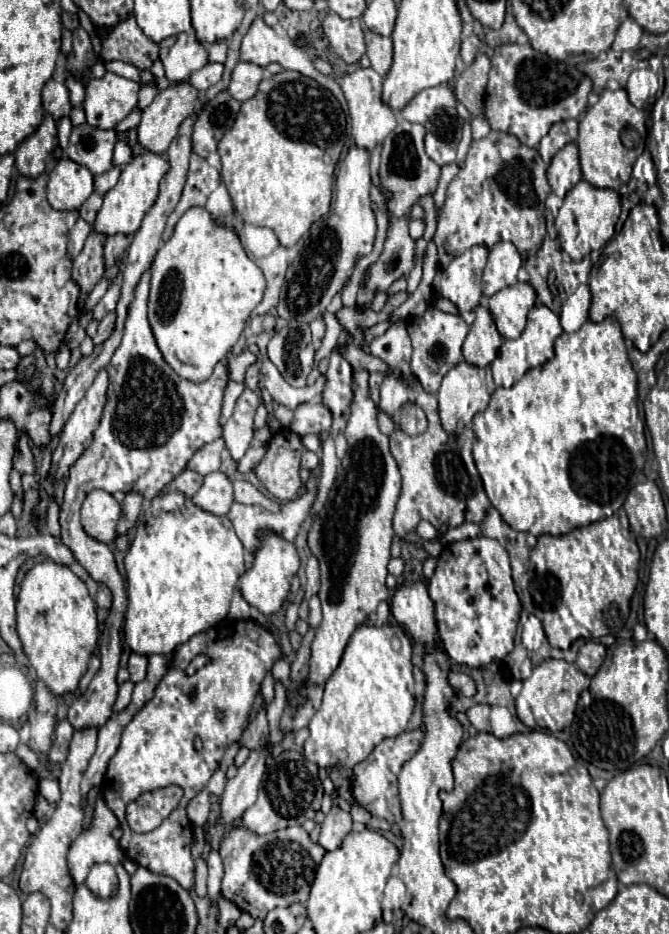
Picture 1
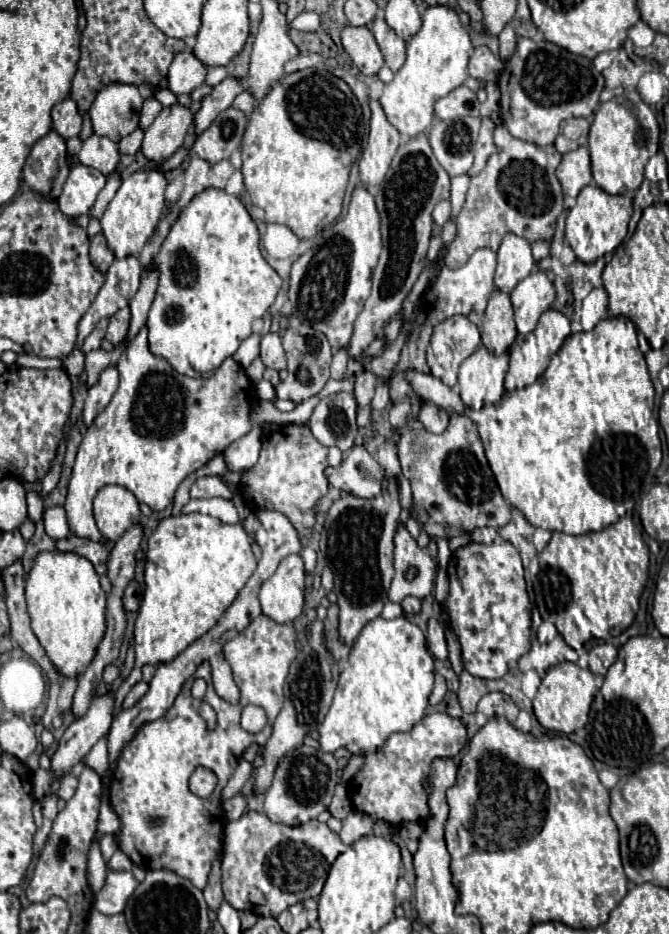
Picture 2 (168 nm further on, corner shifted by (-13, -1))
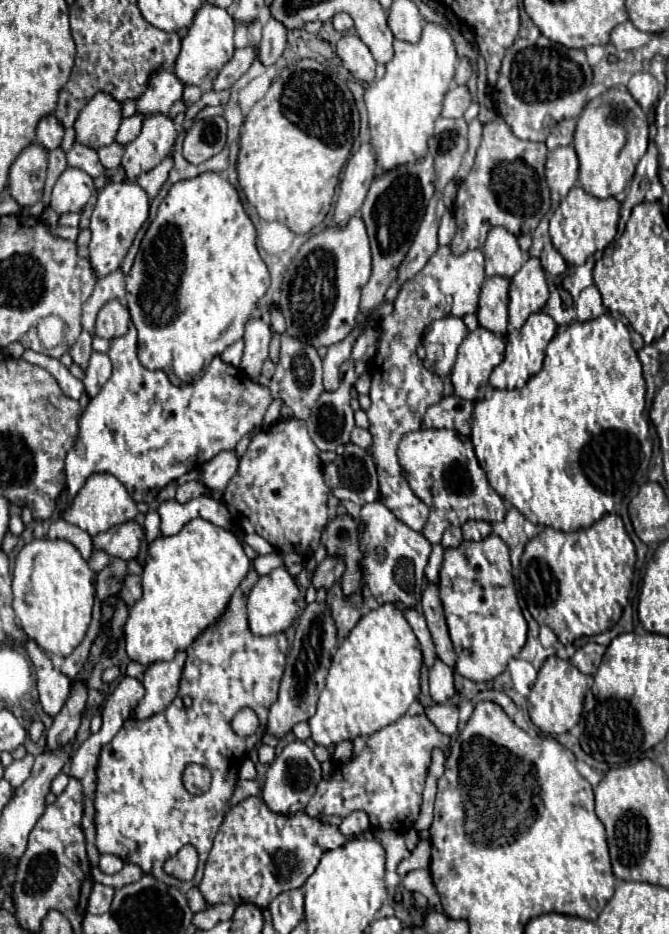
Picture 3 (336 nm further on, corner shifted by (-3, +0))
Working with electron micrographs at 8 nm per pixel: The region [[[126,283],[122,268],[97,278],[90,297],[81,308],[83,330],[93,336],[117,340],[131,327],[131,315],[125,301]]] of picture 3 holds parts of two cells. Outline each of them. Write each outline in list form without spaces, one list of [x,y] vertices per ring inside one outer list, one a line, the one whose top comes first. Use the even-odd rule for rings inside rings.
[[[122,268],[108,273],[104,277],[97,278],[96,285],[90,297],[82,304],[81,324],[83,330],[88,330],[89,333],[93,333],[95,331],[95,322],[102,306],[108,303],[108,301],[125,301],[125,296],[126,283]]]
[[[121,300],[108,301],[98,313],[93,336],[108,339],[111,342],[122,338],[130,327],[131,315],[126,303]]]

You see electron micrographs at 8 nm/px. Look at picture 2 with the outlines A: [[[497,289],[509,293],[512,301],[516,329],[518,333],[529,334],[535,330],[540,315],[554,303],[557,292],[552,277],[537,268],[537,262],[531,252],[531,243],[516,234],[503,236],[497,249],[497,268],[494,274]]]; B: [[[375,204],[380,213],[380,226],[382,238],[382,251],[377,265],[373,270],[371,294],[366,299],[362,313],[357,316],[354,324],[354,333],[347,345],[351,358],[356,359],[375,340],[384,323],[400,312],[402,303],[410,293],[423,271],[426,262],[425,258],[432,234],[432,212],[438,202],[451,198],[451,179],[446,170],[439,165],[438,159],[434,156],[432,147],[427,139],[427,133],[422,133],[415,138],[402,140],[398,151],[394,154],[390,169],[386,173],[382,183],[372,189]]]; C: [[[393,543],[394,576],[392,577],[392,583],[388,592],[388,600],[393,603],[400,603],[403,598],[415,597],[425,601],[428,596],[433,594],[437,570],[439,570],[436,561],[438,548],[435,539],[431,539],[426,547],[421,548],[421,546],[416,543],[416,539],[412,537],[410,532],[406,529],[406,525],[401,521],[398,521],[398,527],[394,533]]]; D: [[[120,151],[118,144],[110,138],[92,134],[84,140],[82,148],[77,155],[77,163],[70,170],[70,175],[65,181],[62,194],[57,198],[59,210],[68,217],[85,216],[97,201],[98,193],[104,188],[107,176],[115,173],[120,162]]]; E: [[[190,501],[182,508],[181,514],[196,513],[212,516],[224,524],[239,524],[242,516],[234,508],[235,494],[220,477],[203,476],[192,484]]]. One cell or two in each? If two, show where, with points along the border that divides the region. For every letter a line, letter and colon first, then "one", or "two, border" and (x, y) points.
A: two, border (536, 269), (526, 275), (509, 293)
B: one
C: one
D: two, border (77, 162), (98, 169), (106, 177)
E: two, border (191, 499), (218, 496), (233, 500)

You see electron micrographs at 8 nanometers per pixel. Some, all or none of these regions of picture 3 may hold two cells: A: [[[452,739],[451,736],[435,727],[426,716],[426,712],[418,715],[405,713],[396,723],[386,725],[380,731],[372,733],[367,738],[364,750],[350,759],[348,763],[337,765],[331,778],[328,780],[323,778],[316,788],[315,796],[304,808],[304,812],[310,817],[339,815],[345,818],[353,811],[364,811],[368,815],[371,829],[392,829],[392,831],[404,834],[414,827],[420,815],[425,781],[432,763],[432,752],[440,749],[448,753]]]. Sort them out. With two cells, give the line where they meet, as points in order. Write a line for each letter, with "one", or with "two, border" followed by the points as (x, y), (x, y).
A: one

